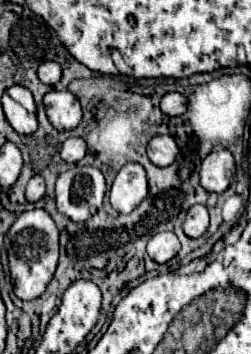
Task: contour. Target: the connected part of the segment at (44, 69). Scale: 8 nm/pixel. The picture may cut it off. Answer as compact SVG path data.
M45 61L39 65L39 79L47 85L55 85L61 79L61 65L57 61Z

